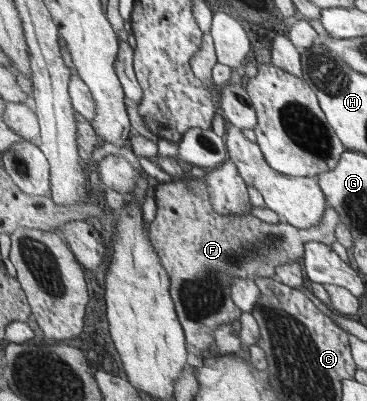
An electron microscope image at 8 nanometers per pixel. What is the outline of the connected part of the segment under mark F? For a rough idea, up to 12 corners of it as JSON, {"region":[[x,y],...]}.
{"region":[[204,178],[161,183],[149,237],[170,274],[189,364],[240,320],[233,278],[277,278],[312,228],[223,215]]}

